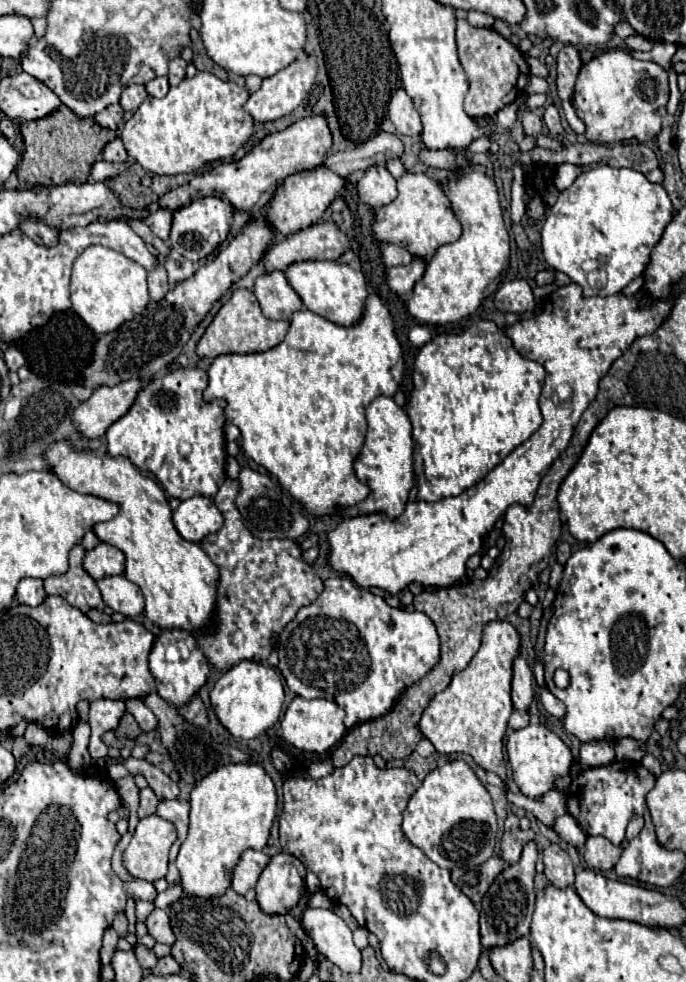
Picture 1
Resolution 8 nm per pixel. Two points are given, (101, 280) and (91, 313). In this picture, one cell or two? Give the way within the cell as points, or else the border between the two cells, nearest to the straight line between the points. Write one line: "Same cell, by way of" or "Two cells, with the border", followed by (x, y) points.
Same cell, by way of (93, 315)

